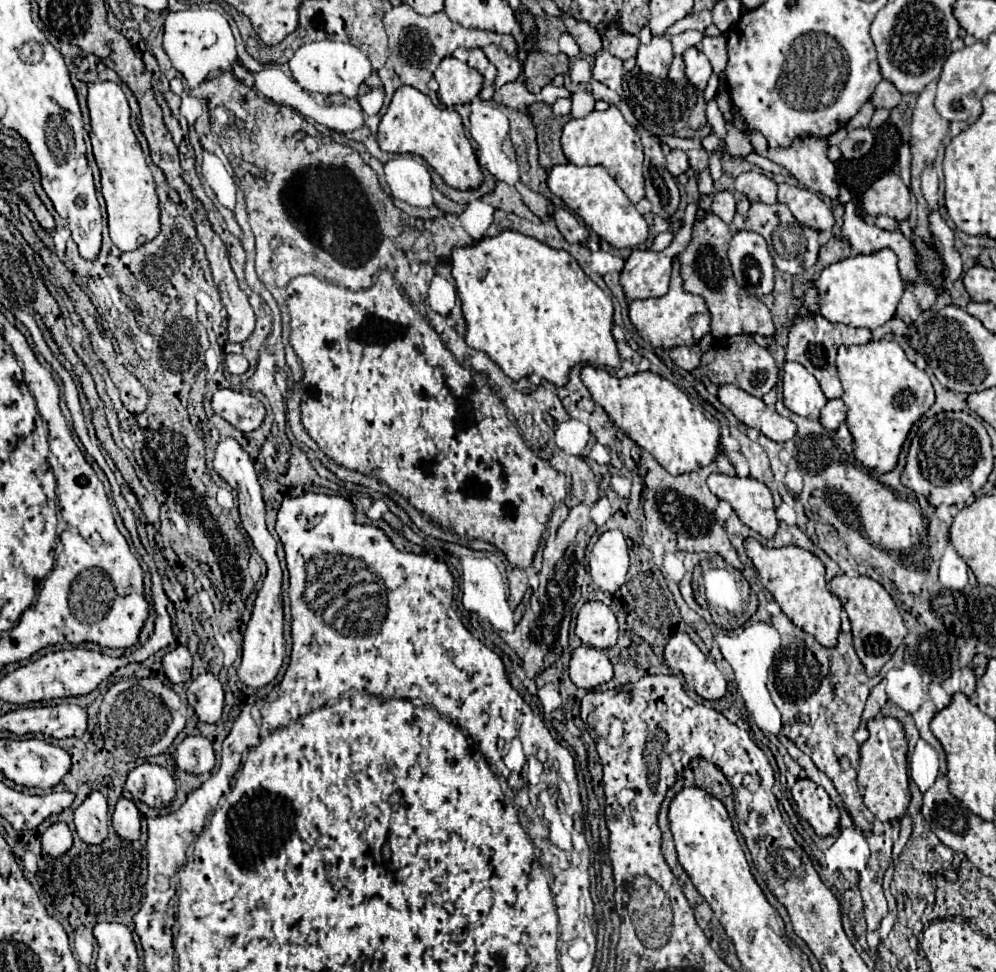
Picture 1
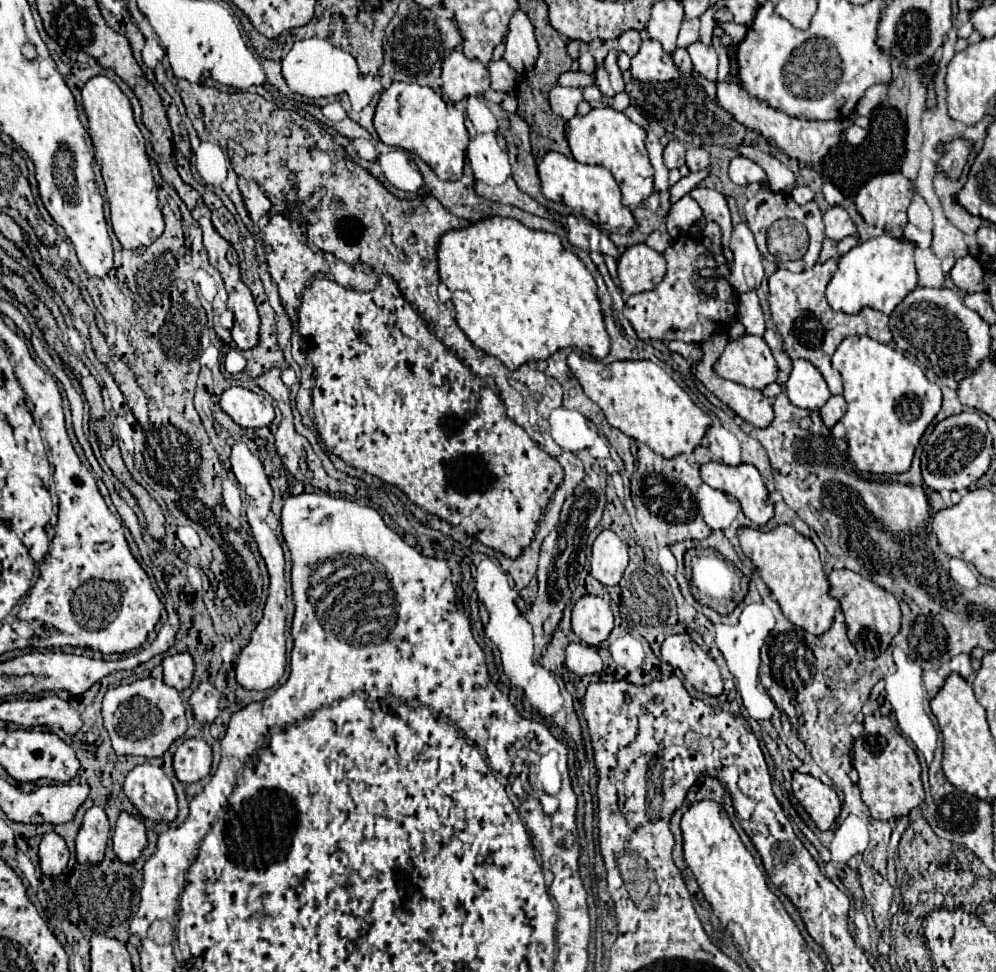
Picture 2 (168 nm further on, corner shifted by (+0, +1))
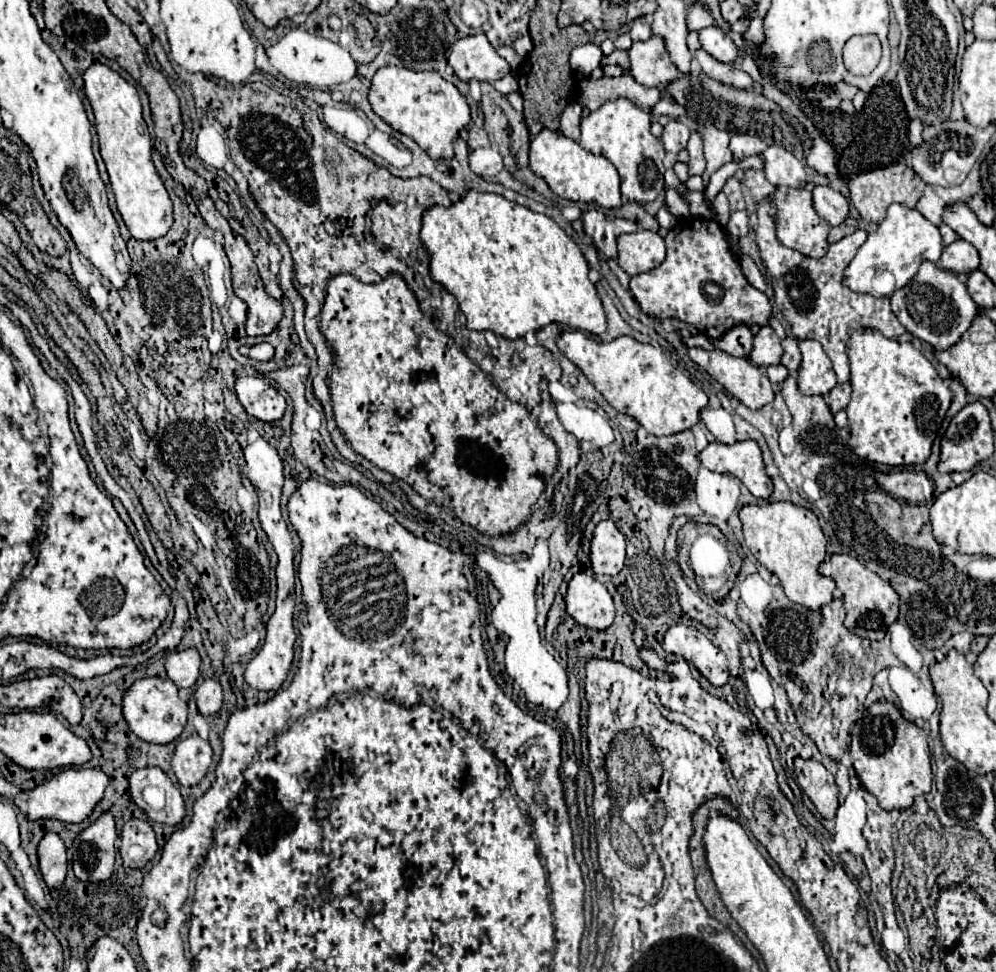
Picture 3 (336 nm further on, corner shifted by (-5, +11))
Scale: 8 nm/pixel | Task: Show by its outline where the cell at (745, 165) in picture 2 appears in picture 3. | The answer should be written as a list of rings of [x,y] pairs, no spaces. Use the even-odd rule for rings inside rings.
[[[733,135],[731,137],[731,151],[735,159],[745,159],[753,155],[761,155],[767,145],[755,135]]]

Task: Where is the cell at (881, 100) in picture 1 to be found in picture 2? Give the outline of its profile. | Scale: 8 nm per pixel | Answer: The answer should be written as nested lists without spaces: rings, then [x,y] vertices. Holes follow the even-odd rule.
[[[872,85],[872,87],[868,87],[866,93],[864,93],[864,97],[856,105],[858,115],[870,117],[872,109],[886,97],[886,93],[888,93],[888,85]]]

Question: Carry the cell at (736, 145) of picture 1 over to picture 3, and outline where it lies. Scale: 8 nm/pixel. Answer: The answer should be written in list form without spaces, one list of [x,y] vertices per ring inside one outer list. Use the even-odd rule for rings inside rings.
[[[653,35],[649,41],[637,41],[629,49],[631,69],[629,73],[643,87],[657,87],[661,83],[669,83],[679,77],[677,69],[669,61],[669,51],[665,49],[665,41]]]

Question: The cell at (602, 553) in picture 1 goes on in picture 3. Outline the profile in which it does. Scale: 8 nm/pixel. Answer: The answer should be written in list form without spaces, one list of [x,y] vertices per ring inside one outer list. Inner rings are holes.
[[[607,519],[595,527],[591,541],[591,567],[597,575],[617,575],[625,563],[625,537]]]

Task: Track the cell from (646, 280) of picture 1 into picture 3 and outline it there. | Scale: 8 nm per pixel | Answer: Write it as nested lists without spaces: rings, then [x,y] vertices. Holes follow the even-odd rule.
[[[635,231],[631,235],[621,235],[617,245],[617,263],[629,277],[651,271],[665,261],[665,241],[653,231]]]

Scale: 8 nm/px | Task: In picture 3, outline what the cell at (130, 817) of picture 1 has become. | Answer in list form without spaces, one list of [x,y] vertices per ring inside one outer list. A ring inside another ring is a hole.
[[[131,819],[121,829],[121,859],[127,867],[143,867],[157,853],[157,839],[149,825],[143,819]]]

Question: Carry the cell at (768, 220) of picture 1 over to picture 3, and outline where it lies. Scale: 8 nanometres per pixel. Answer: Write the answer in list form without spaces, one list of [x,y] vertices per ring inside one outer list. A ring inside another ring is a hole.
[[[777,187],[773,195],[767,197],[767,201],[771,201],[775,205],[775,235],[777,239],[789,247],[789,249],[795,249],[799,251],[801,255],[807,255],[807,257],[813,257],[813,259],[819,259],[827,253],[829,249],[829,243],[827,243],[827,233],[831,229],[831,225],[827,221],[823,221],[817,211],[813,209],[813,195],[811,191],[807,189],[793,189],[793,187]]]

